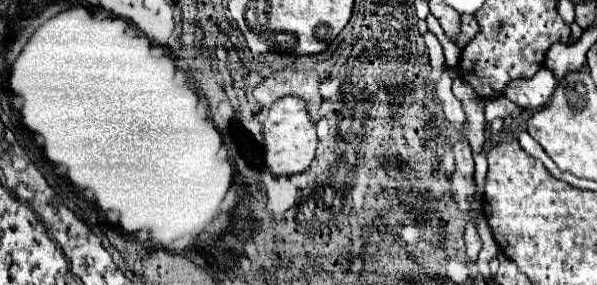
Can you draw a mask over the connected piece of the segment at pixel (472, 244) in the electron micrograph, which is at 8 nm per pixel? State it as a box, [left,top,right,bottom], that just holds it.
[464,222,482,262]

